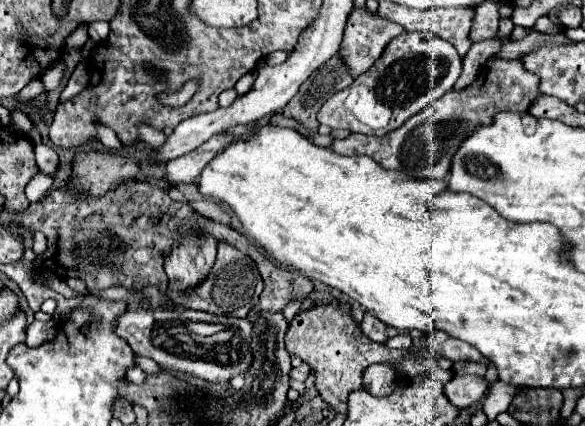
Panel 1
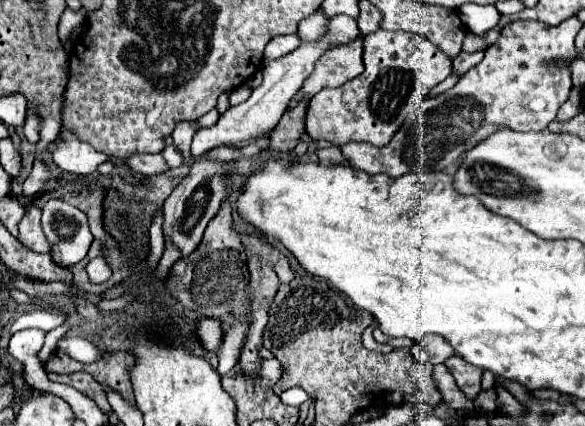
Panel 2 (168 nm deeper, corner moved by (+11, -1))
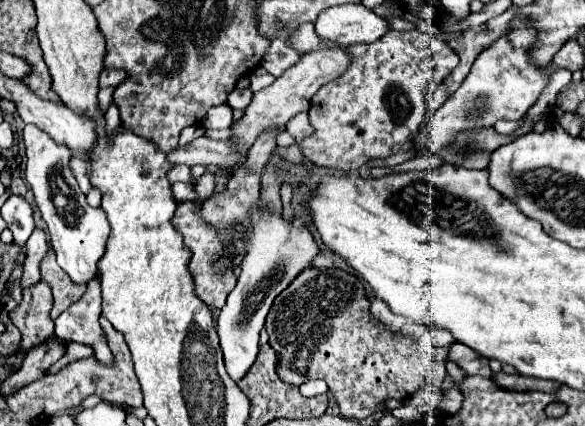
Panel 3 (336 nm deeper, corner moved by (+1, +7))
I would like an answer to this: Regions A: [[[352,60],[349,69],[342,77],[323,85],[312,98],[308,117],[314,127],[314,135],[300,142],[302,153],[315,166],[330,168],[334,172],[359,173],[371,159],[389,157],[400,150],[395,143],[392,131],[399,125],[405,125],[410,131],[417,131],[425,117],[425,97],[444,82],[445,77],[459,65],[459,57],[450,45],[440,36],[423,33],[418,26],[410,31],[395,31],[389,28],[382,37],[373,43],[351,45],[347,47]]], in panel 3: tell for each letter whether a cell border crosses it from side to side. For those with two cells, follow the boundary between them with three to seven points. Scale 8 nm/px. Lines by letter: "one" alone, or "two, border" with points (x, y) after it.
A: one

